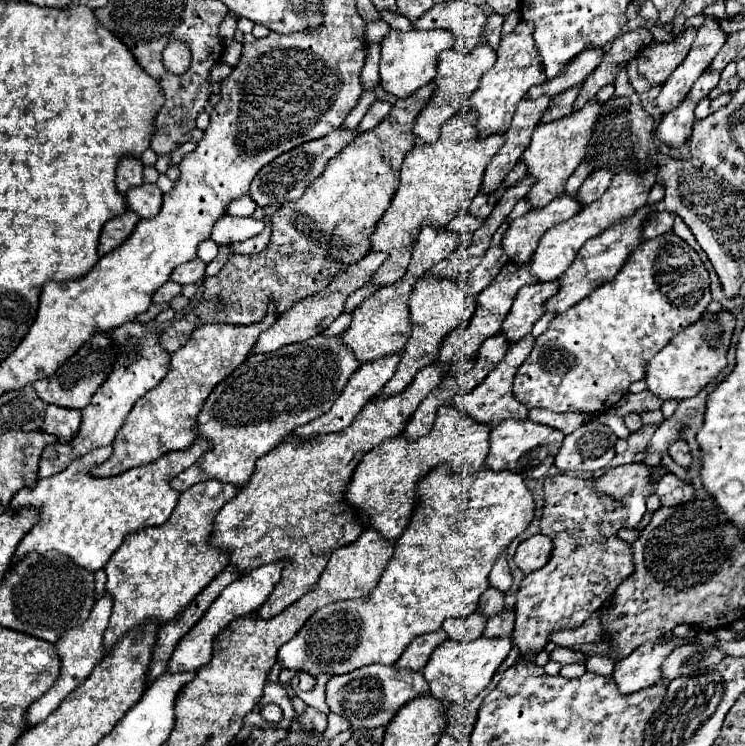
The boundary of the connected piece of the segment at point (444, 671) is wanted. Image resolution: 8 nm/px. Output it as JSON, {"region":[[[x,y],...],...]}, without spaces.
{"region":[[[480,638],[478,642],[470,642],[470,644],[446,640],[442,646],[434,650],[422,674],[434,698],[448,704],[466,706],[490,684],[494,672],[506,660],[510,648],[512,648],[512,638],[494,638],[494,640]]]}

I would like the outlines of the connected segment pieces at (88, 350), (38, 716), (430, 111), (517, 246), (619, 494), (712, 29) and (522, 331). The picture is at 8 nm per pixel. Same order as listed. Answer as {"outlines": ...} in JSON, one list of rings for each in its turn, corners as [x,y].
{"outlines":[[[[96,334],[66,364],[62,364],[62,368],[58,368],[54,376],[34,382],[34,388],[46,404],[82,410],[86,404],[90,404],[92,394],[98,390],[98,386],[106,380],[108,372],[112,370],[112,358],[114,358],[114,352],[112,352],[112,342],[108,334]]],[[[106,592],[106,594],[102,594],[102,596],[96,600],[96,604],[94,604],[94,608],[92,608],[92,612],[90,612],[90,618],[88,618],[82,626],[76,626],[76,628],[68,630],[66,634],[62,634],[60,642],[56,644],[56,646],[58,646],[58,654],[60,654],[60,660],[62,660],[62,674],[60,674],[60,678],[54,682],[54,686],[52,686],[36,704],[30,706],[30,710],[28,710],[28,714],[26,714],[26,720],[28,720],[30,726],[36,726],[36,724],[40,724],[46,716],[50,716],[50,714],[60,706],[60,702],[62,702],[78,684],[82,684],[82,682],[90,676],[92,668],[104,658],[102,640],[104,640],[104,630],[106,630],[108,620],[110,620],[110,610],[112,610],[112,598],[110,598],[110,594]]],[[[482,42],[480,46],[476,46],[470,54],[458,54],[452,48],[444,50],[440,54],[440,58],[438,58],[438,74],[434,78],[436,90],[434,90],[428,106],[420,112],[420,116],[416,120],[416,128],[414,128],[420,142],[426,142],[426,144],[436,142],[438,136],[440,136],[440,128],[448,118],[452,118],[454,114],[470,110],[470,96],[478,88],[480,76],[486,70],[490,70],[494,66],[494,62],[496,62],[496,50],[488,42]]],[[[576,194],[558,196],[548,206],[540,210],[530,210],[522,218],[514,220],[502,240],[502,246],[506,246],[510,262],[518,262],[518,264],[530,262],[544,232],[560,222],[570,220],[580,210],[582,204],[578,202]]],[[[634,462],[612,468],[596,478],[596,490],[610,494],[628,510],[628,520],[624,522],[626,528],[634,528],[646,514],[646,498],[656,490],[652,484],[654,472],[654,466]]],[[[708,16],[704,24],[698,28],[696,40],[684,58],[684,62],[670,74],[670,78],[664,82],[658,98],[656,108],[666,114],[674,106],[678,106],[684,96],[690,92],[692,84],[702,76],[702,72],[710,66],[714,56],[724,46],[728,34],[720,28],[720,20],[714,16]]],[[[558,280],[554,282],[538,282],[530,286],[522,286],[518,292],[510,314],[506,316],[500,334],[506,334],[510,342],[516,342],[532,332],[532,326],[542,318],[544,304],[558,292]]]]}

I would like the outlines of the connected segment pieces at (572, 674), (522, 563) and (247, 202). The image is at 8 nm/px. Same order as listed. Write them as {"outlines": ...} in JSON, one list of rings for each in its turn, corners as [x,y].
{"outlines":[[[[566,664],[566,666],[562,666],[562,670],[560,670],[560,674],[562,674],[564,678],[580,678],[584,672],[586,672],[586,666],[584,666],[584,664]]],[[[536,534],[518,546],[514,560],[524,574],[530,574],[546,566],[550,556],[552,556],[552,540],[548,536]]],[[[250,196],[236,198],[234,202],[230,202],[226,206],[226,214],[230,214],[230,216],[252,216],[254,210],[256,210],[256,206],[254,206],[254,200]]]]}

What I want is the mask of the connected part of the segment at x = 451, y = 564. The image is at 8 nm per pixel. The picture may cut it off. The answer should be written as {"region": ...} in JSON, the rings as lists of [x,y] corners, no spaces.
{"region":[[[440,464],[418,484],[418,498],[420,504],[406,532],[398,538],[396,552],[378,586],[358,600],[334,602],[316,610],[304,628],[280,648],[278,660],[284,668],[318,676],[322,672],[346,674],[368,664],[396,664],[404,648],[416,636],[438,630],[446,618],[468,618],[476,612],[478,600],[488,588],[494,562],[534,520],[532,492],[526,488],[520,474],[506,468],[498,472],[482,468],[474,474],[454,474],[446,464]]]}

